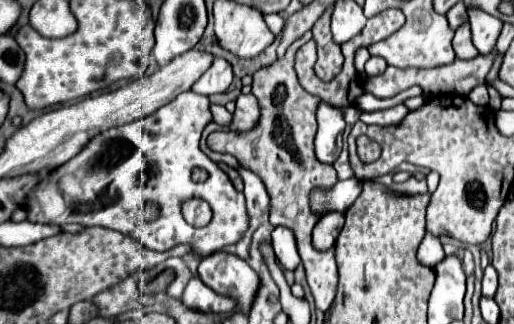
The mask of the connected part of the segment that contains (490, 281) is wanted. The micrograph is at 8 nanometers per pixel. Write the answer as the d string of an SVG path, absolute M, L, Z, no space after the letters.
M487 266L483 274L483 294L493 296L495 290L497 290L497 270L493 266Z

